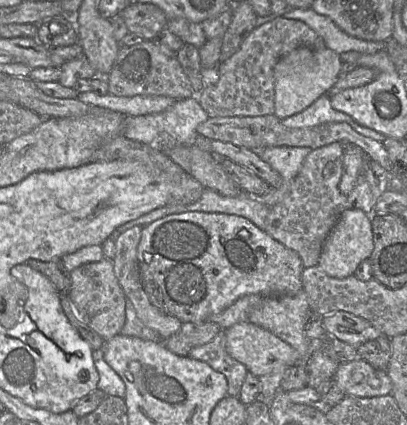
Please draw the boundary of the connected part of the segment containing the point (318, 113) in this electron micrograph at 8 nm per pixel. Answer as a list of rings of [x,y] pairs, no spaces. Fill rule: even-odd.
[[[326,93],[303,111],[282,119],[282,123],[290,128],[312,127],[328,122],[346,122],[358,133],[380,142],[386,138],[382,133],[357,123],[350,115],[334,109]]]

